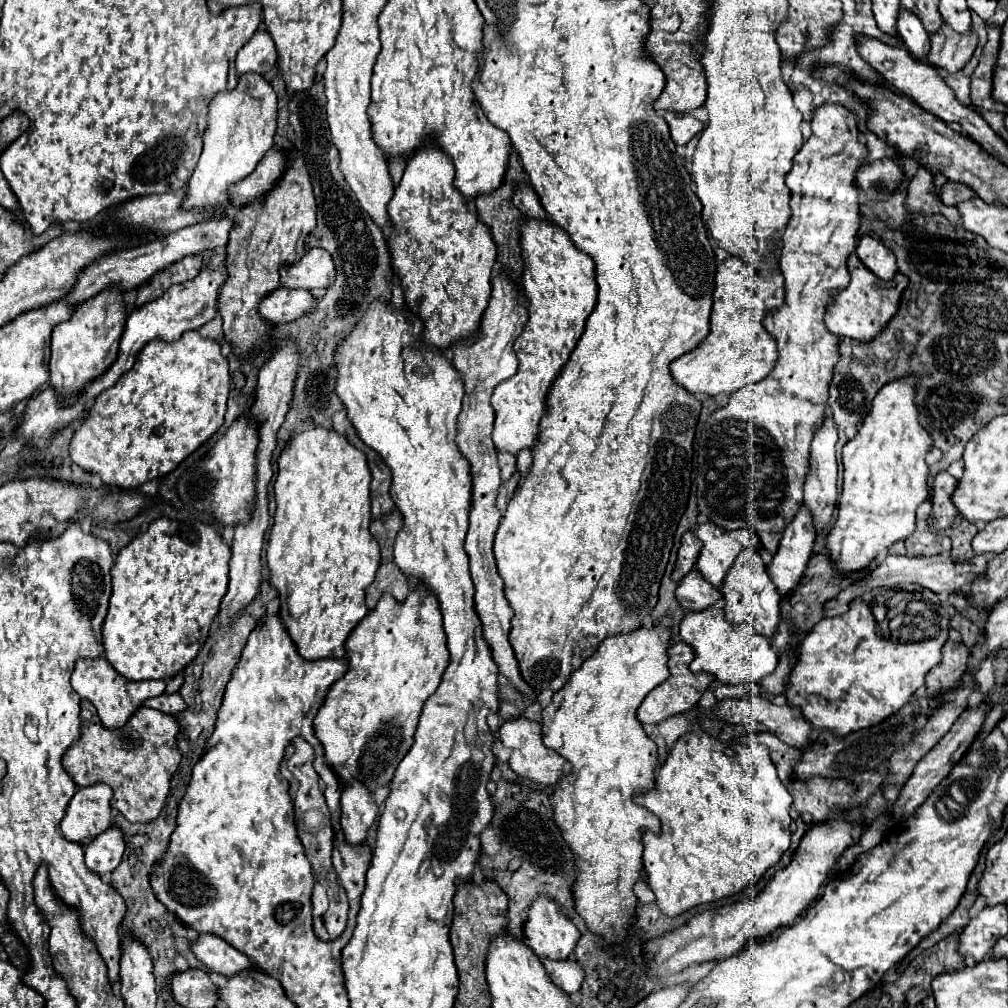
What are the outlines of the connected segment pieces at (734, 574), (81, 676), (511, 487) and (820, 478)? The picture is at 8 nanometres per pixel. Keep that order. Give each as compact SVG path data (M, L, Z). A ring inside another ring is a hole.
M744 548L728 570L720 594L724 598L724 614L732 622L748 622L756 632L772 636L780 622L780 592L776 590L772 578L766 572L766 564L756 548Z
M106 658L78 660L76 668L72 672L70 684L72 684L74 692L80 698L84 698L84 700L88 700L88 702L92 702L96 706L102 724L106 728L110 728L110 730L122 728L128 722L128 718L144 704L146 698L160 696L160 694L164 694L164 688L166 688L164 680L142 680L142 682L124 680L120 674L116 674L116 670L110 668L110 662Z
M514 472L506 482L502 482L500 492L498 492L498 508L500 508L502 512L506 510L508 500L512 498L512 494L514 494L514 490L516 490L516 486L518 486L518 480L520 480L520 474Z
M830 414L824 416L824 420L816 426L814 438L812 438L812 454L810 454L810 472L806 476L806 486L804 486L804 504L812 510L814 516L814 526L820 532L826 522L832 518L834 502L836 502L836 456L834 456L834 446L838 442L838 432L836 424Z

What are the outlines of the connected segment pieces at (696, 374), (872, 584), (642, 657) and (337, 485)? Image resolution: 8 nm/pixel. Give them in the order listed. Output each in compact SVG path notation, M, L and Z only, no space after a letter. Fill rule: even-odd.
M730 256L718 266L714 294L720 294L720 298L714 298L712 304L710 334L696 350L680 356L670 366L674 380L692 394L734 394L742 386L766 378L776 362L776 344L764 330L762 320L770 308L784 302L784 278L780 270L776 268L774 274L764 276L754 264L746 264L738 256Z
M980 554L974 556L970 562L954 562L950 556L932 556L932 558L912 558L912 556L886 556L882 560L878 560L874 566L871 567L870 573L865 578L855 581L850 586L842 590L837 599L829 600L823 606L823 613L825 617L839 615L848 611L849 604L852 600L858 597L858 591L861 593L868 592L872 588L894 588L896 584L902 582L912 582L912 584L920 584L922 588L934 592L934 594L942 594L942 592L954 592L958 588L962 588L964 592L968 590L972 578L976 578L976 574L984 572L984 566L988 562L988 556Z
M662 618L658 626L652 626L652 628L638 628L630 634L618 634L618 636L610 636L606 638L596 654L592 654L578 670L574 670L568 678L568 682L564 684L562 690L554 692L552 696L552 702L542 710L542 740L544 740L544 746L558 752L562 758L566 758L570 764L572 764L572 770L570 774L566 774L564 778L560 778L556 784L554 784L554 792L550 794L550 802L552 802L552 812L554 812L554 822L564 838L564 842L570 846L570 850L576 854L576 882L572 886L572 896L574 896L574 908L576 912L582 916L582 920L586 922L588 930L592 930L592 934L604 938L608 944L620 944L626 936L628 936L628 928L632 924L632 920L636 918L636 894L634 894L634 884L642 878L642 834L644 832L654 832L654 834L660 834L660 820L650 812L650 810L644 810L642 806L638 806L632 796L634 794L644 794L648 790L654 788L654 770L658 766L658 752L656 752L656 744L648 738L648 734L644 732L642 724L638 722L636 718L636 710L640 706L640 702L644 700L644 696L656 686L656 684L662 684L666 678L668 678L668 666L666 666L666 650L668 650L668 644L670 644L670 618Z
M308 430L308 434L298 434L292 440L292 446L288 446L288 450L284 450L284 454L278 458L278 476L274 482L274 496L276 496L276 514L274 514L274 526L270 530L270 540L268 540L268 550L266 550L266 564L268 564L268 582L272 588L278 590L278 598L280 598L280 620L288 632L288 636L292 638L298 654L304 660L320 660L320 658L344 658L346 650L344 650L344 642L348 638L348 634L356 628L356 624L368 614L366 602L364 602L364 592L366 588L372 584L374 574L378 570L380 564L380 548L376 538L370 534L368 526L372 520L370 514L370 494L368 494L368 486L370 486L370 470L368 470L368 462L364 452L360 452L358 448L354 448L352 444L348 444L346 436L336 434L334 430Z

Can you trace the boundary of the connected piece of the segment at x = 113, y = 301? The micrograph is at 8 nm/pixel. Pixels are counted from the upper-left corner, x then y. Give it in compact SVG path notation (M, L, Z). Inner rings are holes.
M110 288L86 302L80 302L72 318L66 322L60 322L52 330L48 386L56 392L60 406L74 406L78 402L80 392L94 378L98 378L112 366L118 354L124 322L126 322L126 312L124 312L122 290Z

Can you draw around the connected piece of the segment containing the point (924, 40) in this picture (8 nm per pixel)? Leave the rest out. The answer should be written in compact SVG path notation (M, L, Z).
M900 10L900 18L898 18L898 36L902 38L902 42L906 44L908 52L922 60L928 54L928 46L930 46L930 38L924 32L924 28L920 26L920 20L914 14L908 14L908 10Z

